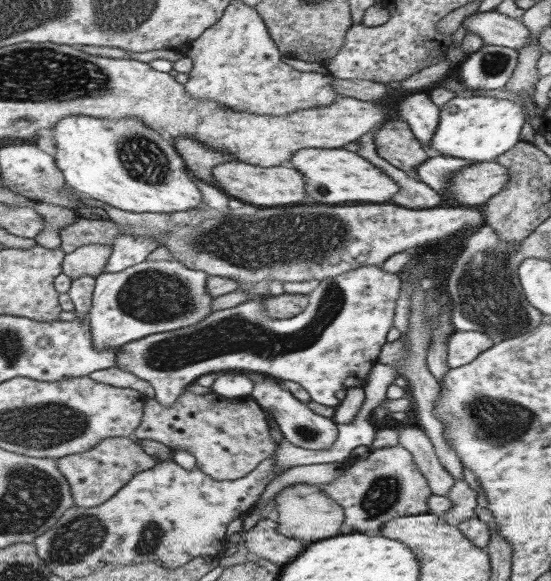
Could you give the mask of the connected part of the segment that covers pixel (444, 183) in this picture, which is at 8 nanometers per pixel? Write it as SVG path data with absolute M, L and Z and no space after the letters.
M429 154L414 172L422 183L429 185L435 192L443 195L448 189L450 177L456 171L460 171L462 167L472 164L462 158Z

